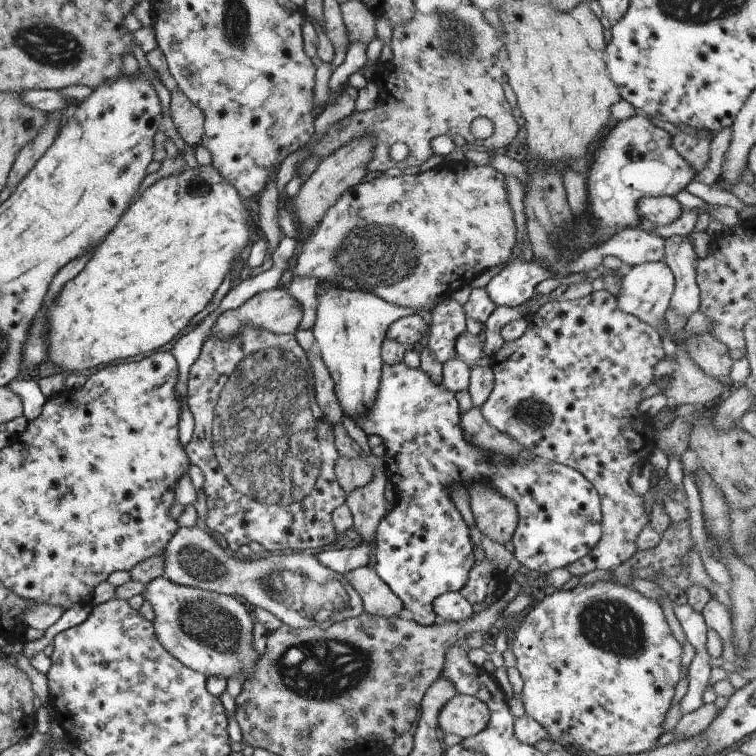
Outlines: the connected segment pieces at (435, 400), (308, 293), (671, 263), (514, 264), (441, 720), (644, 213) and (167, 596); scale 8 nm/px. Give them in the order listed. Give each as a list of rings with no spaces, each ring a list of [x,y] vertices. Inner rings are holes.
[[[403,362],[393,365],[385,365],[381,368],[380,382],[377,388],[376,396],[374,397],[373,405],[370,405],[370,412],[366,413],[365,417],[362,417],[359,421],[354,421],[357,426],[359,426],[365,435],[375,435],[379,436],[382,440],[384,447],[384,452],[387,458],[384,458],[384,475],[386,476],[388,482],[397,488],[398,500],[395,502],[395,506],[391,508],[389,514],[381,521],[376,527],[376,534],[374,535],[374,558],[373,565],[371,565],[372,570],[375,575],[380,579],[388,588],[390,592],[393,592],[394,596],[402,603],[403,609],[409,610],[411,612],[411,620],[416,624],[422,626],[433,625],[437,620],[436,615],[431,609],[433,600],[437,596],[441,596],[445,592],[459,591],[465,584],[468,578],[468,571],[474,564],[474,556],[471,552],[472,545],[470,542],[470,537],[468,536],[468,528],[463,522],[459,512],[454,508],[450,499],[447,496],[446,484],[449,482],[457,482],[463,488],[468,488],[471,483],[481,483],[486,487],[490,487],[495,490],[499,495],[507,498],[511,501],[516,508],[516,528],[512,536],[511,541],[516,546],[518,550],[518,556],[521,562],[521,570],[533,572],[540,572],[541,574],[547,574],[551,570],[559,569],[562,567],[567,567],[569,564],[575,563],[580,560],[583,556],[589,554],[589,552],[595,547],[595,544],[600,538],[600,501],[598,500],[598,495],[595,490],[591,487],[591,484],[578,474],[573,468],[561,465],[560,463],[551,463],[548,461],[538,460],[533,458],[531,461],[501,461],[498,457],[492,455],[491,457],[483,457],[478,449],[470,446],[467,442],[464,442],[464,437],[462,436],[460,430],[460,415],[458,412],[457,402],[454,395],[448,392],[441,383],[432,384],[428,377],[422,372],[421,369],[411,369],[408,368]]]
[[[292,276],[287,294],[295,300],[301,309],[301,317],[296,330],[307,330],[313,327],[317,313],[317,279],[313,277],[297,278]]]
[[[673,236],[664,240],[664,257],[661,261],[672,273],[674,283],[668,308],[681,317],[689,318],[699,307],[699,292],[694,278],[696,260],[691,239]]]
[[[514,259],[497,272],[482,288],[488,300],[495,306],[515,307],[523,305],[533,294],[539,282],[553,278],[552,269],[539,261],[526,262]]]
[[[456,695],[439,710],[436,726],[445,735],[461,739],[476,736],[487,725],[489,712],[483,702],[470,695]]]
[[[642,197],[636,201],[636,212],[646,224],[664,225],[673,222],[682,212],[673,197]]]
[[[163,576],[153,578],[145,585],[142,596],[149,602],[155,615],[152,626],[156,640],[170,656],[173,656],[173,659],[176,659],[186,668],[199,672],[205,678],[220,677],[225,681],[235,678],[241,684],[249,681],[260,655],[251,644],[253,620],[251,620],[249,612],[233,596],[204,592],[203,589],[196,587],[174,584]]]

